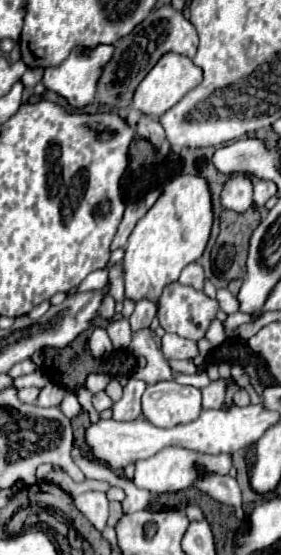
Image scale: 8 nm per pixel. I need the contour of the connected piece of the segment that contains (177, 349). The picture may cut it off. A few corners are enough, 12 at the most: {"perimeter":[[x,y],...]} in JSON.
{"perimeter":[[166,332],[162,354],[186,360],[198,354],[194,340]]}

